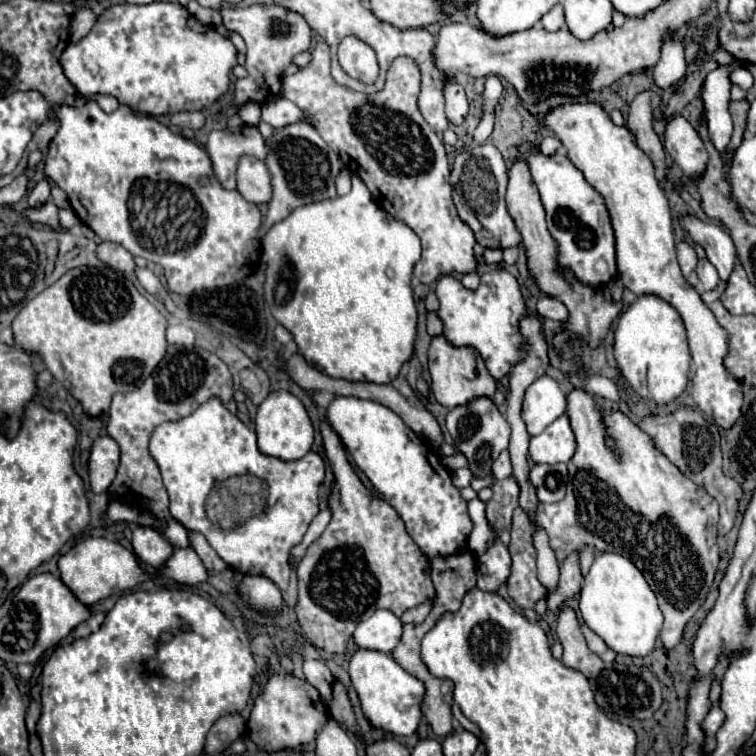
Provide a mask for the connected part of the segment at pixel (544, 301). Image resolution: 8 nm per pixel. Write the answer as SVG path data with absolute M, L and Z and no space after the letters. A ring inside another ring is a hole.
M544 296L538 300L536 310L542 318L552 318L552 320L566 320L568 318L568 308L564 308L564 304L560 304L560 300L552 298L552 296Z

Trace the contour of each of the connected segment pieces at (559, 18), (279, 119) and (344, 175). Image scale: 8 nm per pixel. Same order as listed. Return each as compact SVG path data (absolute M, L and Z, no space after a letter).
M556 4L548 14L544 14L542 26L546 30L560 30L564 26L564 8L562 8L562 4Z
M278 98L276 102L270 102L268 106L262 106L262 120L268 122L274 128L284 128L288 124L310 124L310 118L306 116L306 112L302 108L296 108L296 104L292 104L286 98Z
M342 168L340 176L336 178L336 190L338 190L338 194L340 194L340 196L344 196L344 194L348 194L348 192L350 192L350 170Z

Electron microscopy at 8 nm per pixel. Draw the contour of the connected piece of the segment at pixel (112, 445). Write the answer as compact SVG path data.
M110 436L96 438L88 460L90 488L94 494L108 490L108 486L116 478L118 460L120 460L120 446Z

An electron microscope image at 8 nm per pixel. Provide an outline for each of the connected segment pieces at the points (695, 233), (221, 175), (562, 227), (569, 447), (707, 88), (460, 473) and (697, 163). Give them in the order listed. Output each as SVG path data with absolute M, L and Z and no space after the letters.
M682 214L680 226L694 244L700 244L706 250L706 258L714 264L720 278L728 280L728 276L738 260L734 242L728 236L728 232L712 222L704 222L704 220L696 218L694 214Z
M242 126L238 130L228 130L228 128L214 130L208 136L206 152L212 158L218 182L226 190L234 190L236 188L236 160L240 160L240 156L244 154L264 160L264 156L268 154L268 146L256 126Z
M524 144L520 156L528 162L534 184L538 186L546 208L548 232L560 248L560 268L574 272L576 280L590 288L606 286L616 274L616 242L604 198L586 182L584 174L568 160L566 154L544 156L534 146Z
M562 414L542 434L530 438L528 454L536 464L556 464L556 462L568 462L574 456L574 450L576 440L568 416Z
M738 60L730 64L718 64L712 72L704 78L702 88L702 102L706 108L706 122L712 144L722 152L732 136L732 118L728 112L730 102L730 72L740 68L742 64Z
M460 468L460 470L454 470L454 472L452 472L452 482L454 482L454 486L458 486L458 488L470 486L472 478L474 478L474 476L472 476L470 468Z
M672 116L664 130L664 148L680 166L684 176L700 176L706 168L708 154L696 128L684 116Z

